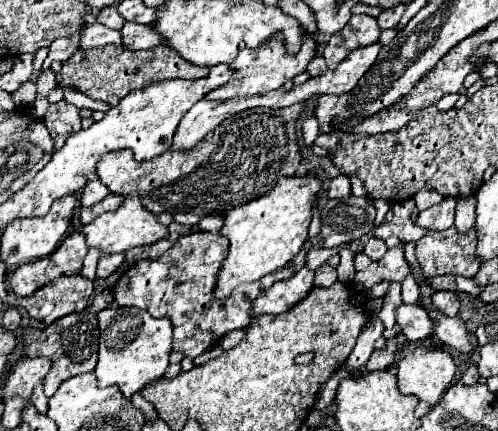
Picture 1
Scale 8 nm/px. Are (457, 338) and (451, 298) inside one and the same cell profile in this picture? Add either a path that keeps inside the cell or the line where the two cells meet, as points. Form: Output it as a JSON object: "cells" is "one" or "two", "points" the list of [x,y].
{"cells":"two","points":[[430,299],[432,305],[436,309],[439,309],[439,312],[445,314],[445,316],[459,316]]}

